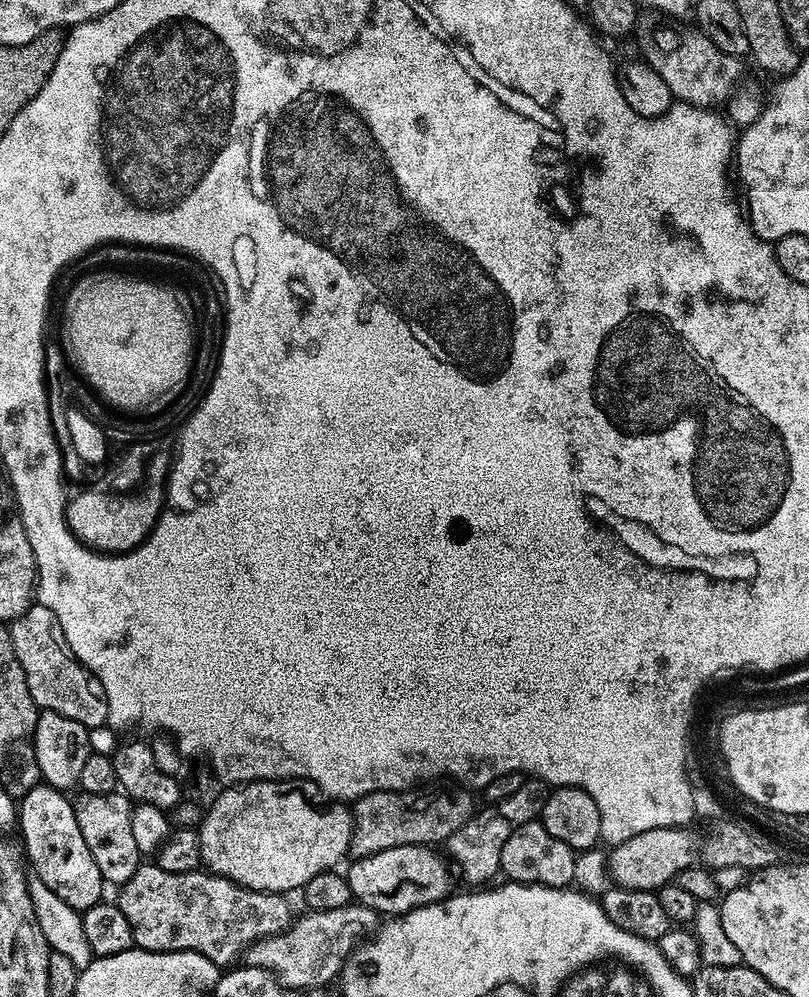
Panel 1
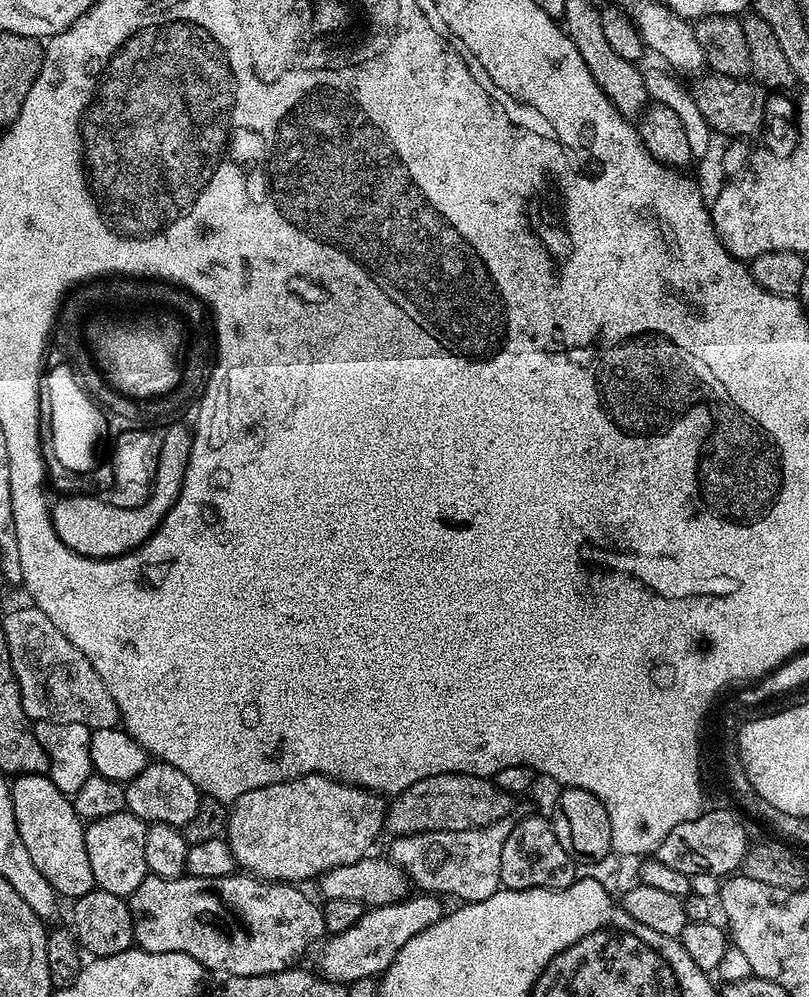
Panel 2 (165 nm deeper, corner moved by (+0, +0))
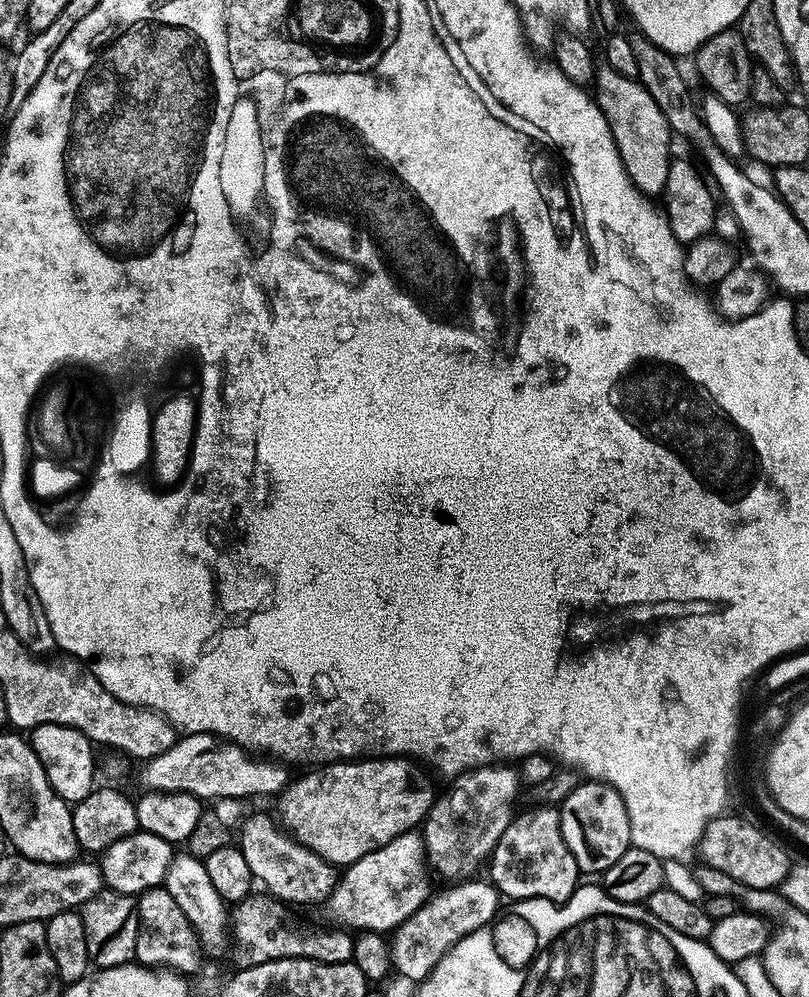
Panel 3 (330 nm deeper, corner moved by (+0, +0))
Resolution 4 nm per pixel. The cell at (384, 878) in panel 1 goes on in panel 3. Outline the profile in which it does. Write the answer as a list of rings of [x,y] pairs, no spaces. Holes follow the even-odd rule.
[[[256,812],[240,828],[238,847],[250,865],[253,877],[264,883],[263,891],[275,896],[289,906],[296,904],[320,904],[331,901],[338,881],[337,865],[326,862],[306,846],[289,837],[264,812]]]

